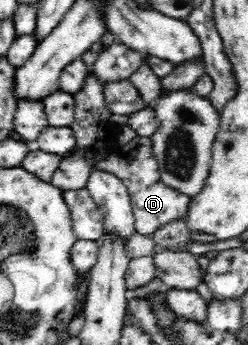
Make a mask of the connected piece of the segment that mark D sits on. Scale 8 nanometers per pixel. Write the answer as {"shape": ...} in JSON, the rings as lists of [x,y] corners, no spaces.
{"shape":[[[136,135],[126,145],[114,148],[106,158],[96,161],[91,167],[91,171],[110,173],[122,180],[132,202],[135,232],[150,238],[163,225],[176,220],[184,220],[187,223],[187,213],[191,204],[191,199],[187,195],[168,188],[160,180],[161,174],[157,159],[153,155],[152,144],[151,138]]]}

